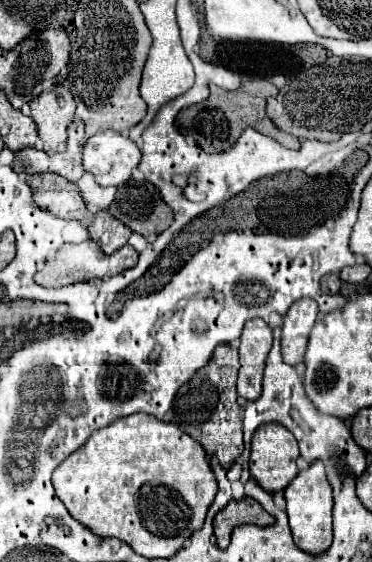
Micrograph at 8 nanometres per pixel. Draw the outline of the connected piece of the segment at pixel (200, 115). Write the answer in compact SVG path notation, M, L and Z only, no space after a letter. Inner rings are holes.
M245 79L237 91L225 91L225 89L213 87L207 101L181 109L181 113L175 119L175 125L177 125L177 129L183 135L193 137L195 143L205 153L221 153L221 151L227 151L239 139L239 135L247 127L253 127L259 133L273 137L283 147L299 149L301 147L301 141L297 137L293 137L293 135L283 133L281 129L277 129L275 123L265 115L265 103L267 103L267 97L271 97L271 95L277 95L277 87L271 85L267 79ZM231 101L235 105L231 105Z

